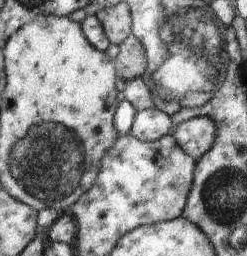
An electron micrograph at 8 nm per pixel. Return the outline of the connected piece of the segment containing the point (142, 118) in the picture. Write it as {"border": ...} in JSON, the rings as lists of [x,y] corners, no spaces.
{"border":[[[155,107],[137,111],[129,134],[143,141],[153,142],[173,132],[175,120]]]}

